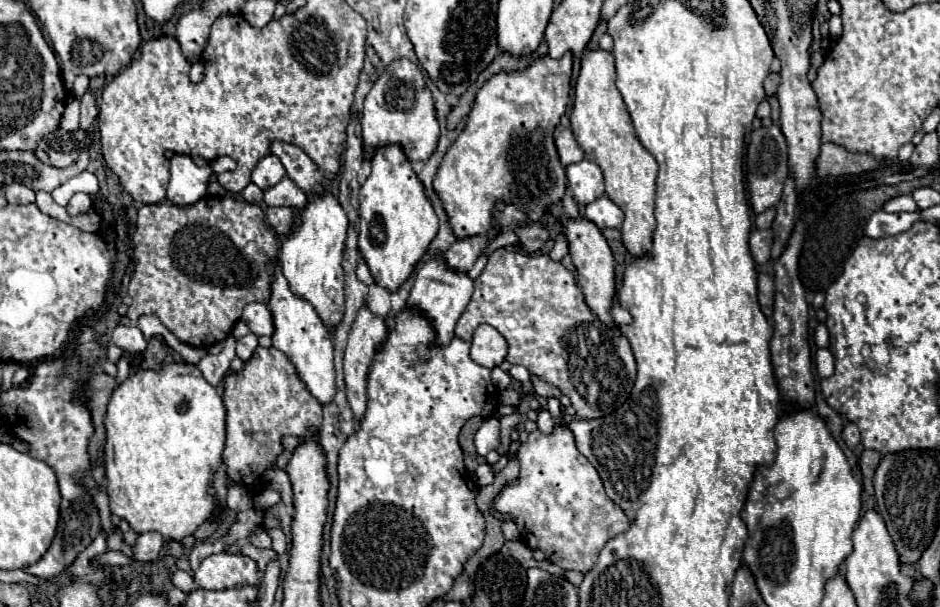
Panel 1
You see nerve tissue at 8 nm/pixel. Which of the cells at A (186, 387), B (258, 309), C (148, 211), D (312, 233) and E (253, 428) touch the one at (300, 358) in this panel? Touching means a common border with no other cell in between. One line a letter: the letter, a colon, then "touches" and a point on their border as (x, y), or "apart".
A: apart
B: touches (272, 317)
C: touches (271, 282)
D: touches (302, 298)
E: touches (296, 374)

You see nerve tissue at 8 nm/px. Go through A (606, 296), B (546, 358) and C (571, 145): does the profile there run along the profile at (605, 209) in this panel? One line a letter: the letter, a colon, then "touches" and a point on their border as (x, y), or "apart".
A: touches (591, 221)
B: apart
C: apart

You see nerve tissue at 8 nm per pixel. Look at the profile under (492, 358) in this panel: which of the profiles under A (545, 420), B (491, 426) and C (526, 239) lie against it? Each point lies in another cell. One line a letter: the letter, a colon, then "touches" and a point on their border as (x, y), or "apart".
A: apart
B: apart
C: apart

